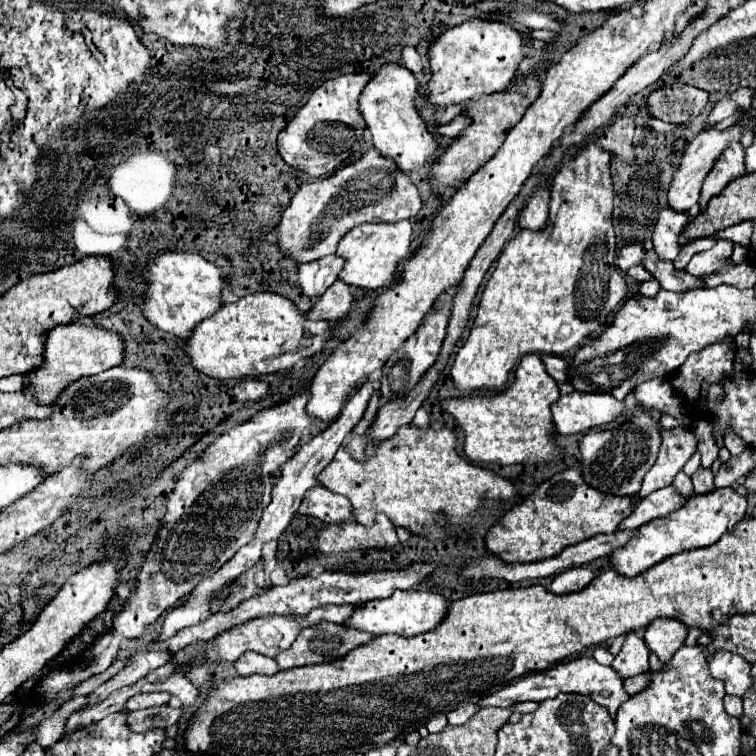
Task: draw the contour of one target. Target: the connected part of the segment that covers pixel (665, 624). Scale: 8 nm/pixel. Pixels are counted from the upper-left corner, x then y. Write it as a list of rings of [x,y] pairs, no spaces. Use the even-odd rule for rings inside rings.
[[[657,619],[649,629],[645,629],[645,645],[651,653],[659,657],[659,661],[669,663],[677,649],[681,649],[687,637],[687,627],[673,619]]]

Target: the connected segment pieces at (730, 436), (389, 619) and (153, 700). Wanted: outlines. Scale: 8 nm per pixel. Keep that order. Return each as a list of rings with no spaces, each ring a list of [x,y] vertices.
[[[728,431],[723,440],[724,446],[729,450],[731,456],[738,456],[746,448],[745,442],[732,431]]]
[[[397,591],[387,599],[377,599],[377,601],[369,601],[365,605],[359,605],[353,613],[353,617],[349,617],[349,621],[345,621],[345,625],[359,629],[359,631],[367,631],[367,633],[375,633],[375,635],[385,635],[385,633],[397,633],[403,637],[413,637],[413,635],[421,635],[427,633],[431,629],[435,629],[437,625],[443,623],[443,619],[449,613],[449,599],[445,599],[439,593],[433,591]]]
[[[139,693],[127,701],[127,711],[137,711],[137,709],[149,709],[149,707],[159,707],[167,705],[171,701],[171,693]]]

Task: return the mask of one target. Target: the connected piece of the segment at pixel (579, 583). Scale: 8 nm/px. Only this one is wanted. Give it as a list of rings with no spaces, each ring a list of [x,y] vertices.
[[[573,567],[573,569],[567,569],[563,573],[559,573],[553,583],[551,583],[551,591],[555,595],[563,595],[563,593],[573,593],[573,591],[579,591],[583,587],[589,585],[589,581],[593,579],[593,573],[587,569],[587,567]]]

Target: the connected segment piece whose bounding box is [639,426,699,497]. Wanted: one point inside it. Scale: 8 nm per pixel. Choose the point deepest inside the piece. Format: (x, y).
(679, 444)

